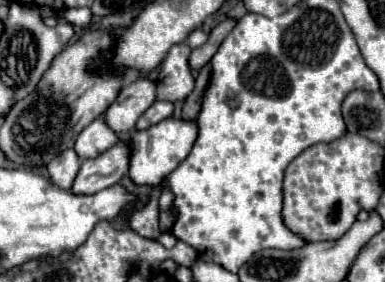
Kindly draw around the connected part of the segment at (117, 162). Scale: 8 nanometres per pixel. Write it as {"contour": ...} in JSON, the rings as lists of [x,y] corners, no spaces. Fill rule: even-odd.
{"contour":[[[119,141],[109,151],[99,155],[97,159],[87,159],[81,163],[81,169],[71,185],[71,193],[99,193],[99,189],[107,189],[107,185],[115,185],[129,167],[129,147],[125,141]]]}

